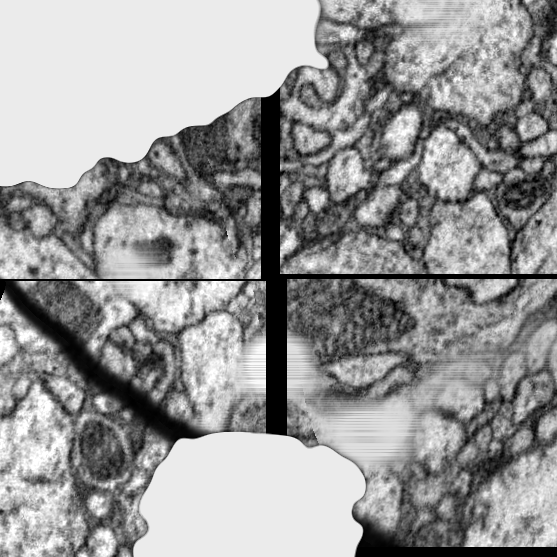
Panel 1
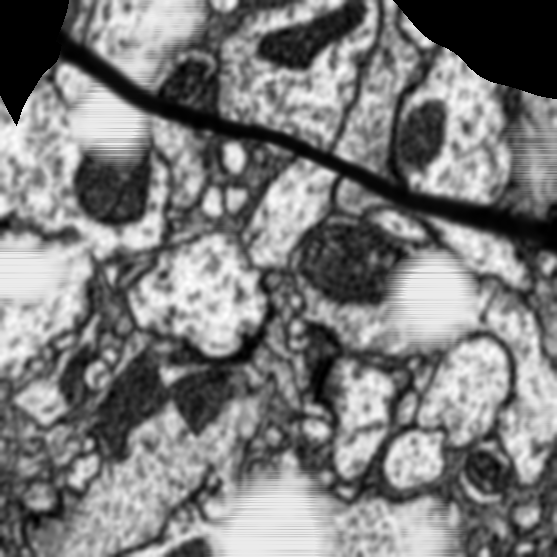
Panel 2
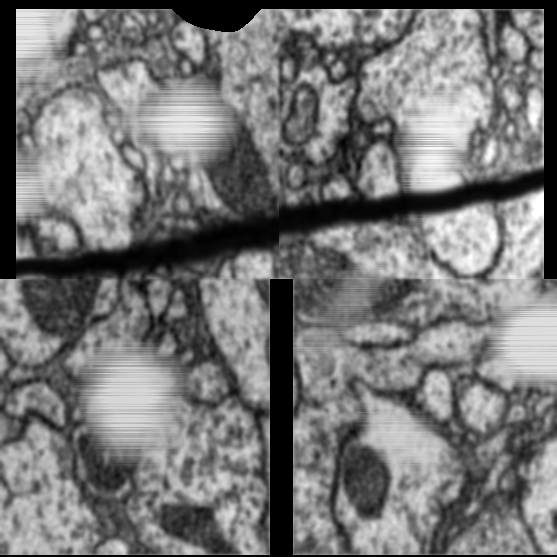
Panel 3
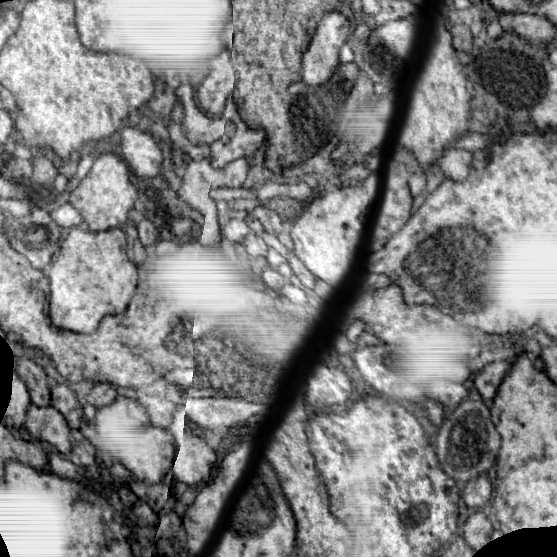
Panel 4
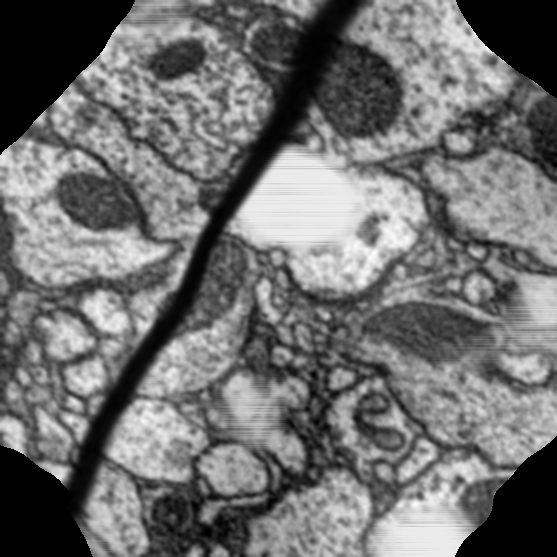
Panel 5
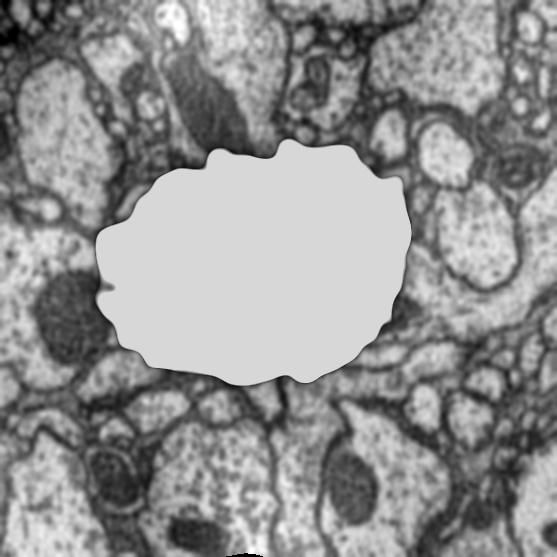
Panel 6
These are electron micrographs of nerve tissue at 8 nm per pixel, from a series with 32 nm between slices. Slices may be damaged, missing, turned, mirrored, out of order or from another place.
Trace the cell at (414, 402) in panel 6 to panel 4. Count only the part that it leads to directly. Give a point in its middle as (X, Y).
(191, 461)

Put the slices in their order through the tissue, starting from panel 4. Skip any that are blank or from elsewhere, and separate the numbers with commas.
4, 1, 5, 6, 3, 2

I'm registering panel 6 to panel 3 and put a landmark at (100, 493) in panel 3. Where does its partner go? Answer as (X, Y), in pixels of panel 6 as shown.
(111, 506)

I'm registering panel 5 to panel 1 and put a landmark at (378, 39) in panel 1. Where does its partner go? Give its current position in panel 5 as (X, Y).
(384, 487)

